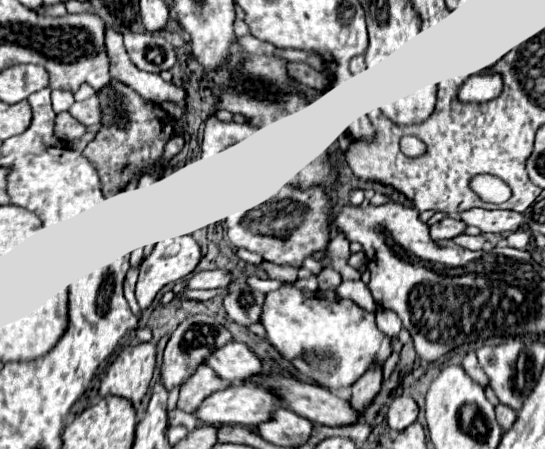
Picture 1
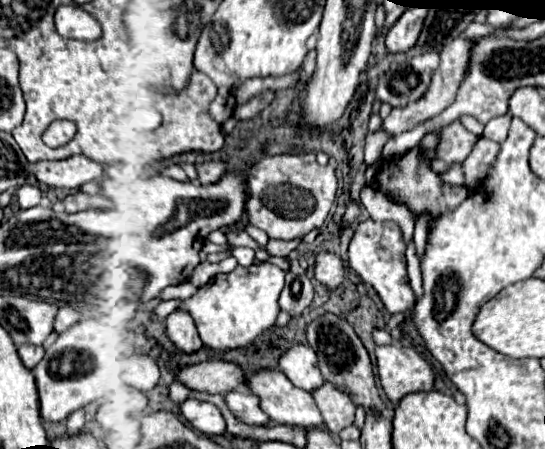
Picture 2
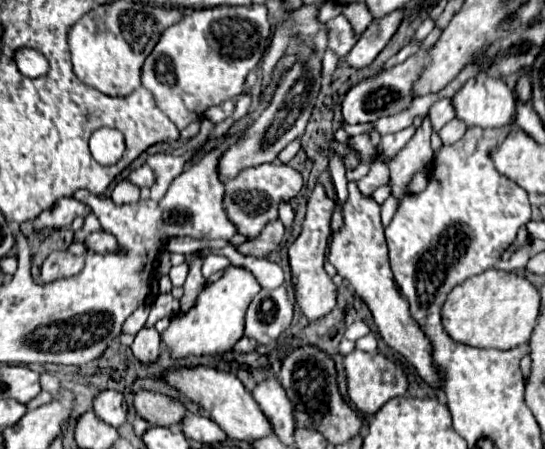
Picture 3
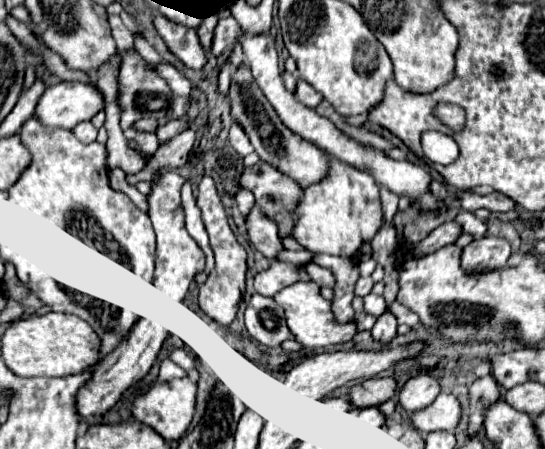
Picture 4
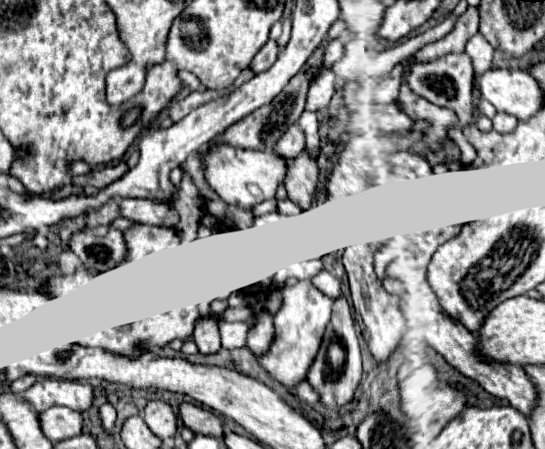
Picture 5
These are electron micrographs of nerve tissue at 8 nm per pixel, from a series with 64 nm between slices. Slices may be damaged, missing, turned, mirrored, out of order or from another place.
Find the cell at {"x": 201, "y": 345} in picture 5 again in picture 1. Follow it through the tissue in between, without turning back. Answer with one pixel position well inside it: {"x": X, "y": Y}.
{"x": 363, "y": 392}

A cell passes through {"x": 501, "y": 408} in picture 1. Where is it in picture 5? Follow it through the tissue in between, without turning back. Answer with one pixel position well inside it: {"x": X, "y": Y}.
{"x": 60, "y": 423}

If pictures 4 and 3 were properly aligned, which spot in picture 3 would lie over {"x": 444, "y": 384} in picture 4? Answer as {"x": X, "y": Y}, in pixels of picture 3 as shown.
{"x": 84, "y": 400}

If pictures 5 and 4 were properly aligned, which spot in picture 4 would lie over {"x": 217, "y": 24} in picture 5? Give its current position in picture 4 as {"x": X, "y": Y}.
{"x": 347, "y": 51}

